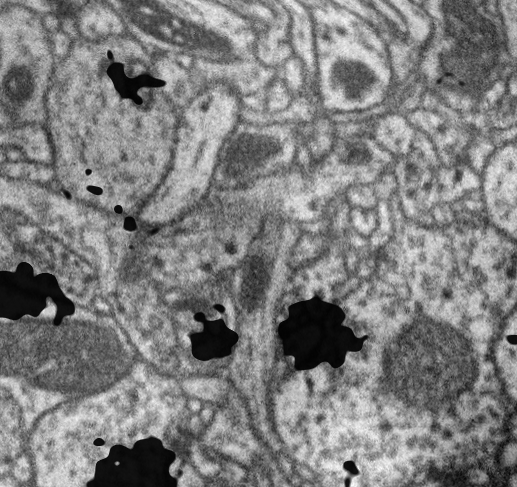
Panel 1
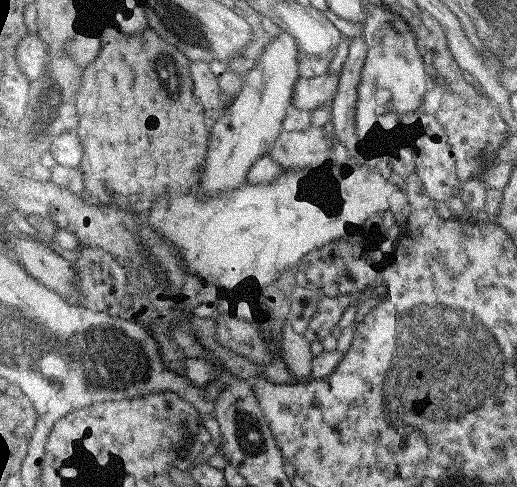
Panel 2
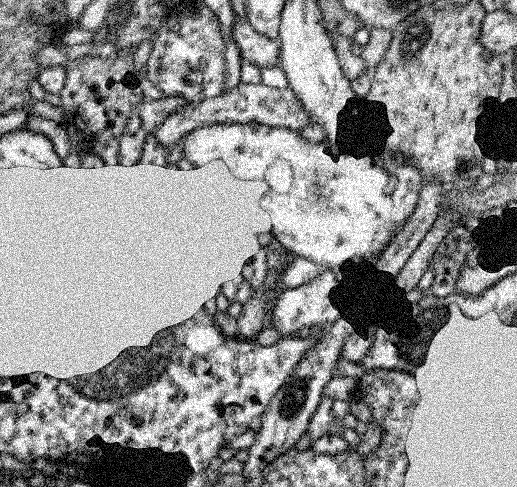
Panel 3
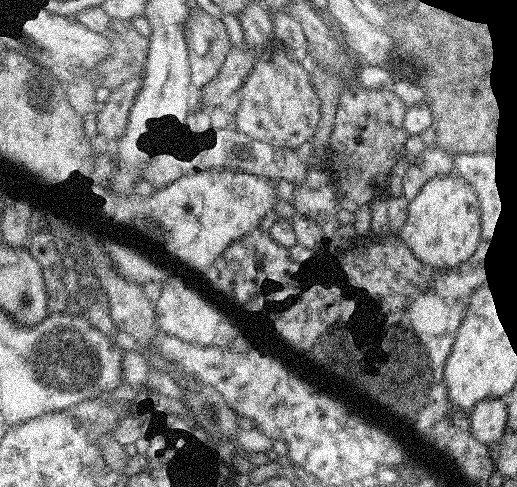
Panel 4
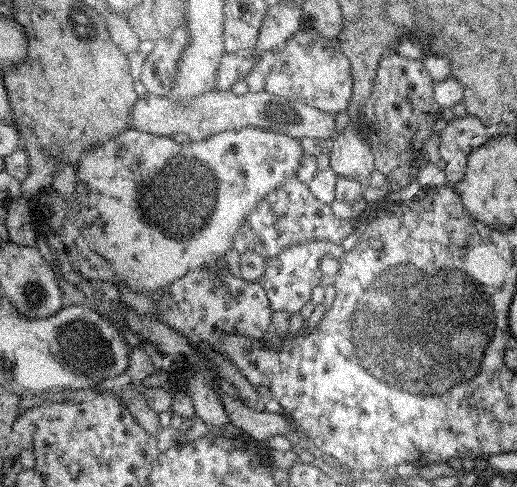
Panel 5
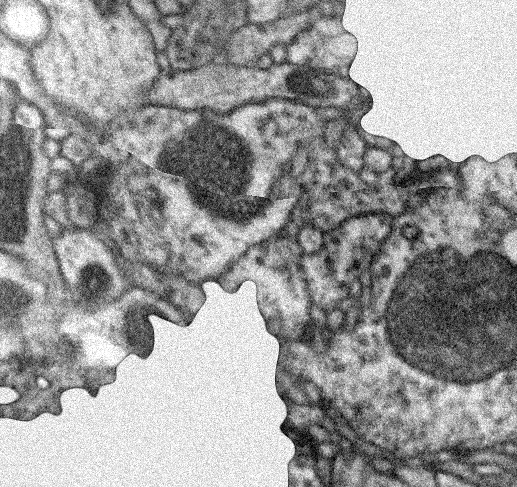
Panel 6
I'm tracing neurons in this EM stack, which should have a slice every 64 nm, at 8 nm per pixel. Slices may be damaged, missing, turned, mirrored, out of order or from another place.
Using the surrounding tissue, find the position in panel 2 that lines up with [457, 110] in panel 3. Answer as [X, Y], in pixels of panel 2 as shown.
[117, 131]

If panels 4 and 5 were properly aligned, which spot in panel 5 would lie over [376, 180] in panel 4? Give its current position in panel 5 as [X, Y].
[411, 145]

